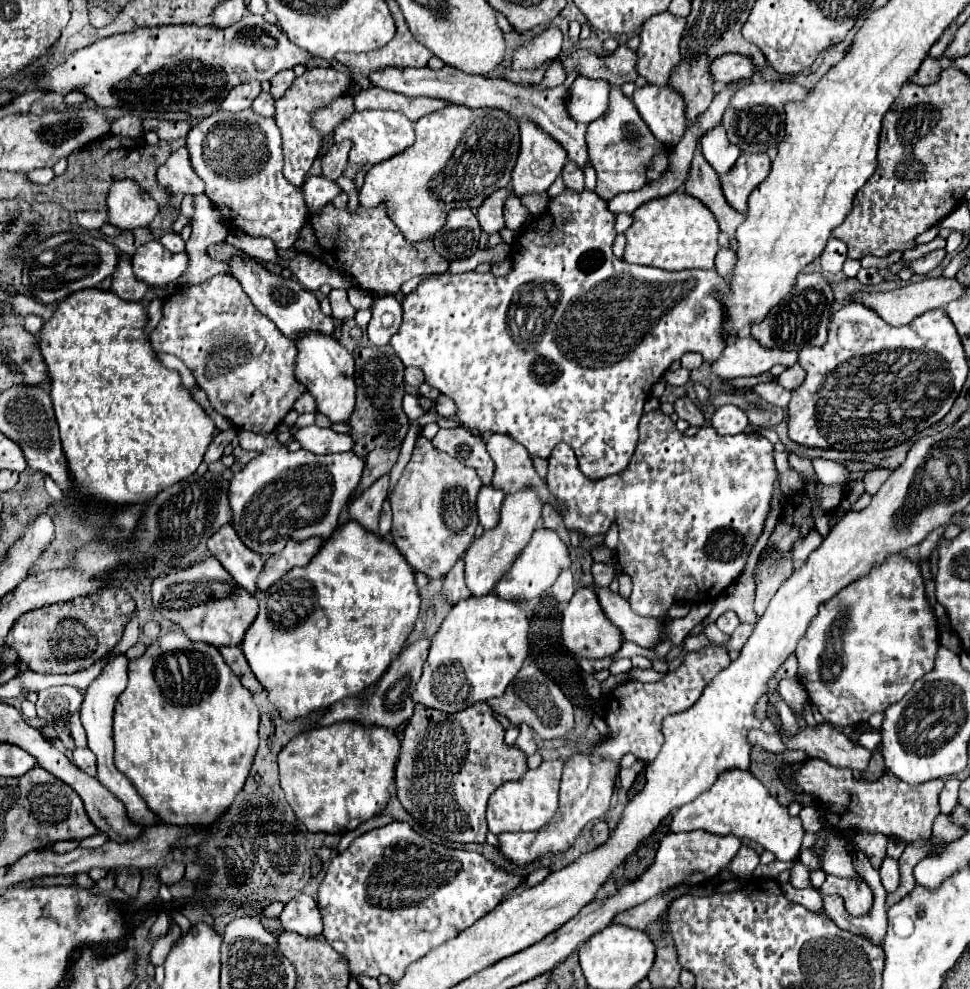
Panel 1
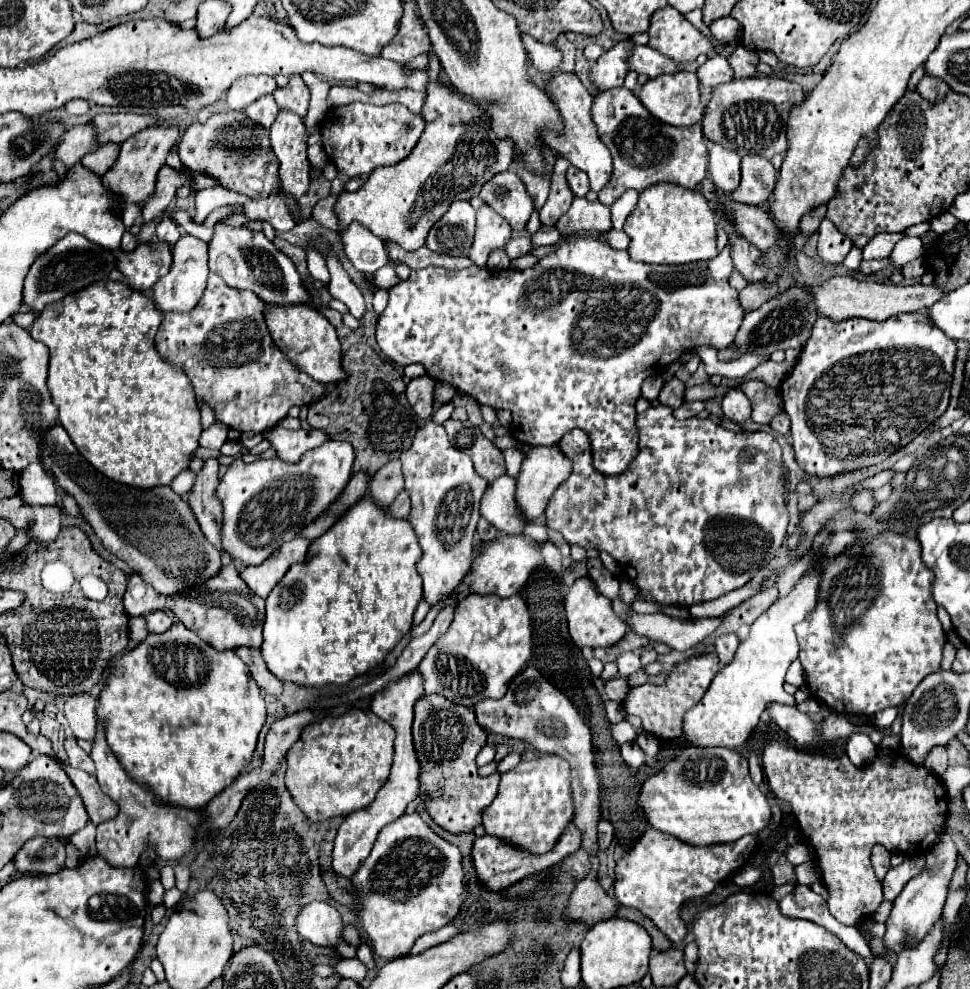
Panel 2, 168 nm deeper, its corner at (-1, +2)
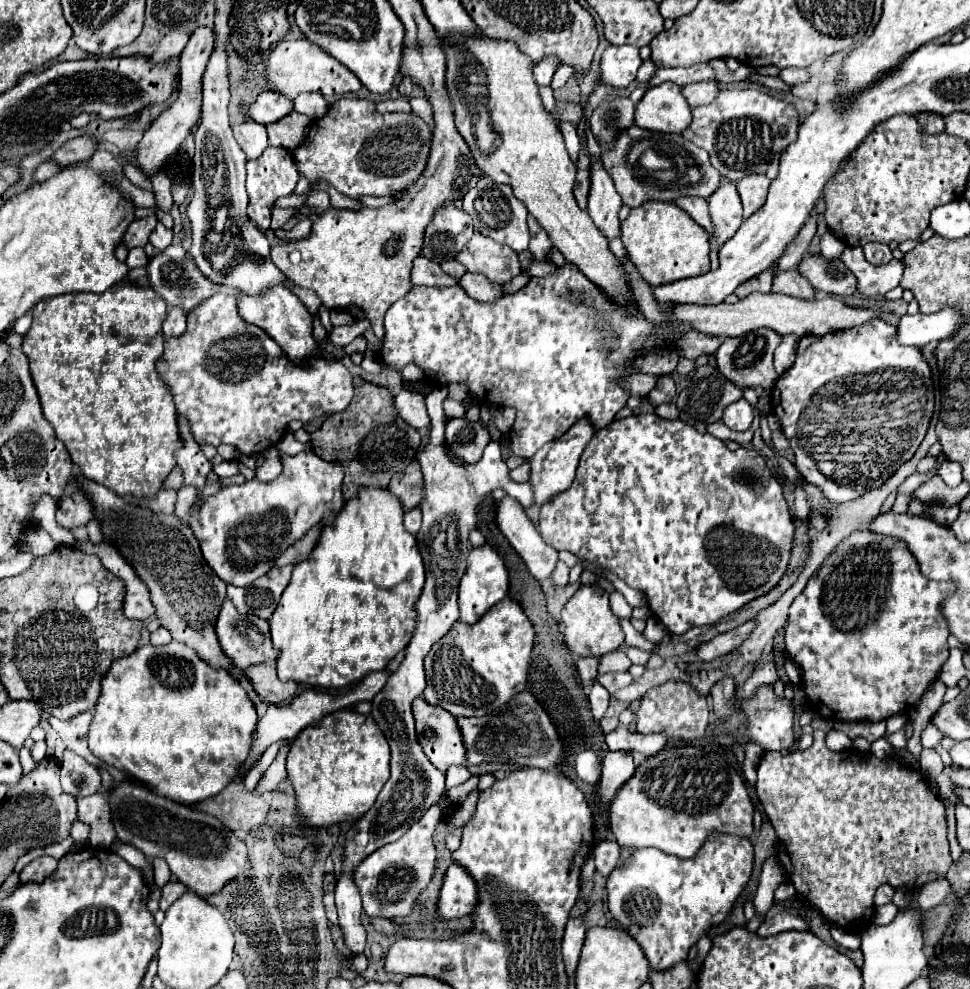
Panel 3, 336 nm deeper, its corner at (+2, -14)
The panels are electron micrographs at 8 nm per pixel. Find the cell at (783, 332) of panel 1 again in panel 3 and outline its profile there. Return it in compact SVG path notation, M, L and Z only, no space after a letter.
M758 328L756 332L746 332L744 336L728 338L716 350L718 370L742 390L744 388L758 388L758 386L772 388L772 384L778 380L778 374L772 364L772 354L778 344L780 344L780 334L768 332L768 328Z

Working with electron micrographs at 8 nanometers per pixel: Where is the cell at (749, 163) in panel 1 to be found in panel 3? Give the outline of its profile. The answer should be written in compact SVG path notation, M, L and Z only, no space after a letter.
M766 174L744 176L742 180L736 182L740 200L744 206L744 218L750 218L756 210L762 208L768 194L768 186L770 186L770 180L766 178Z

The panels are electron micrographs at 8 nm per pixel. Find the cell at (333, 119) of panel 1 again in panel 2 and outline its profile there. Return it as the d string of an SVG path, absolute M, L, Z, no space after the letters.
M291 76L287 86L277 88L273 96L279 108L289 108L299 116L305 116L309 110L309 88L305 86L301 76Z

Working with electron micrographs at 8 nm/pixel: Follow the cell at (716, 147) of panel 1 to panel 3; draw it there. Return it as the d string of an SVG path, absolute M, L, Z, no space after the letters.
M728 180L720 184L720 188L708 198L710 204L710 220L714 226L714 236L710 244L720 248L726 240L730 240L742 224L742 204L736 192L736 186Z

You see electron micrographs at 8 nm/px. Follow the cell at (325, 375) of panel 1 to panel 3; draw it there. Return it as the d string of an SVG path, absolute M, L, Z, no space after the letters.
M274 286L260 296L238 292L238 314L248 324L260 326L264 332L268 332L268 336L272 336L280 348L284 348L284 354L296 364L304 364L308 356L318 352L318 342L312 338L312 316L288 286Z

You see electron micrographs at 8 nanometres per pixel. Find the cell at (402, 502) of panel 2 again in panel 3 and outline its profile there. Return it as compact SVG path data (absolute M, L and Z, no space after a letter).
M412 508L404 514L404 526L410 534L418 534L420 530L420 524L422 524L422 514L420 514L420 508Z

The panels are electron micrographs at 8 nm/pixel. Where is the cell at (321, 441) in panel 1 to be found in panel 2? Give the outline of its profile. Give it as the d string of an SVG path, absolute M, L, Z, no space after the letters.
M271 428L265 432L265 438L271 440L271 446L277 450L277 458L283 458L287 462L295 462L301 458L303 452L317 448L325 442L329 442L327 432L319 432L315 428L311 430L285 430L285 428Z

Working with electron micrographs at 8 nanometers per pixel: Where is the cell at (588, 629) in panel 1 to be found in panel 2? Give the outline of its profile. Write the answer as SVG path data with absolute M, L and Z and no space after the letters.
M579 578L571 586L569 594L565 596L565 616L569 624L571 640L577 648L609 648L617 644L627 634L627 624L613 612L611 600L597 592L597 586L591 578Z

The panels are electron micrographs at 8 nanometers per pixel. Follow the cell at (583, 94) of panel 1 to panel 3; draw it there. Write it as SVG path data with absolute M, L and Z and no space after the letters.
M608 46L602 54L600 70L602 80L614 88L624 88L636 80L636 72L642 64L640 50L636 46Z

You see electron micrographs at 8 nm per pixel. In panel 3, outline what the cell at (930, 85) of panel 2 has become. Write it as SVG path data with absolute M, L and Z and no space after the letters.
M920 114L918 124L928 132L928 134L942 134L944 132L944 120L940 116L932 114Z

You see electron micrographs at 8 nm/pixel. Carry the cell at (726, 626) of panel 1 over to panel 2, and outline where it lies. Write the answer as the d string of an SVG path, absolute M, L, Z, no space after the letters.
M733 632L721 634L721 636L715 640L715 648L717 648L717 656L719 656L721 664L729 664L729 660L733 658L733 654L735 654L735 650L737 650L737 644L739 644L739 638L737 638L737 634L733 634Z

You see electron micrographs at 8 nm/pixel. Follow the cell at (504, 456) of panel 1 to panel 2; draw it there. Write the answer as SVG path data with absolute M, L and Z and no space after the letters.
M517 448L503 450L501 454L503 454L503 460L505 460L507 476L509 476L509 478L517 478L517 474L519 474L519 468L521 468L521 462L523 462L523 454L521 454Z

